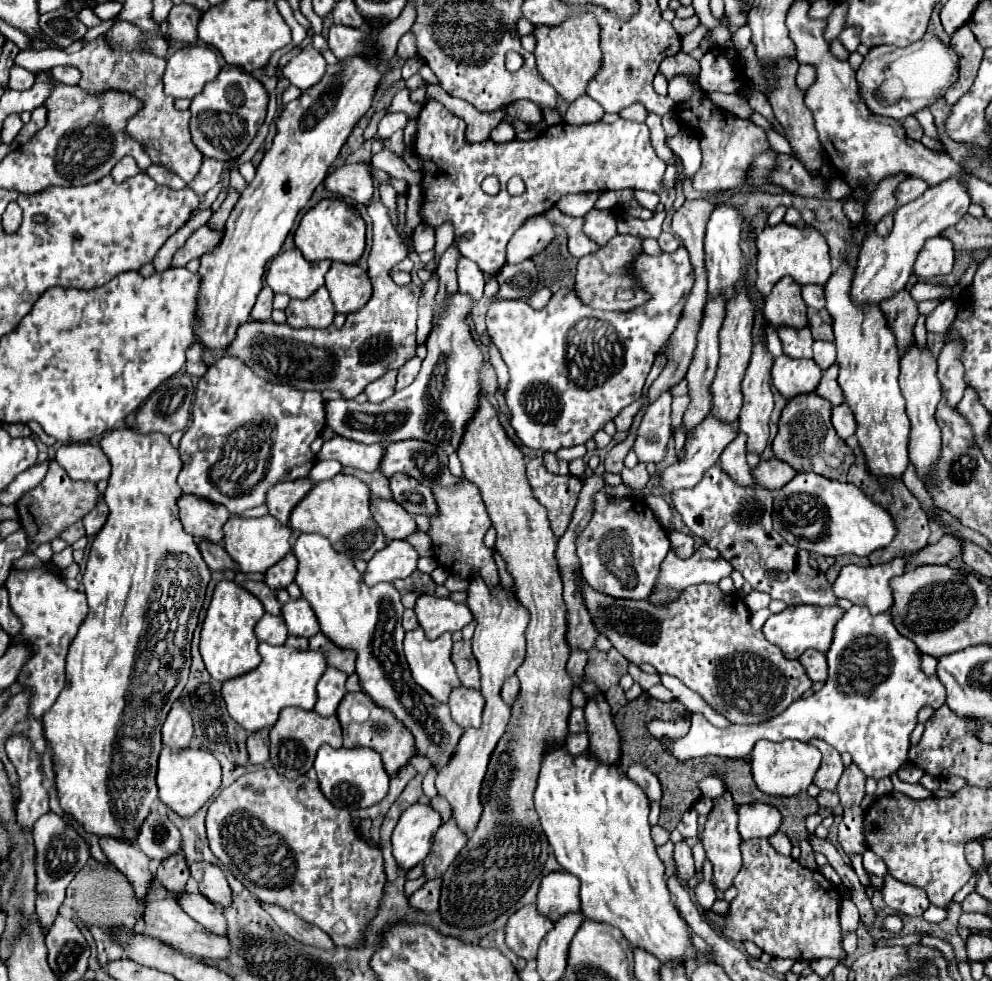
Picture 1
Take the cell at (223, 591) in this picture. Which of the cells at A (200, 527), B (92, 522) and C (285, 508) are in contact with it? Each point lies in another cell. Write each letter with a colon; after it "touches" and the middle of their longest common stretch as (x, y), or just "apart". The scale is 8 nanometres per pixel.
A: apart
B: apart
C: apart

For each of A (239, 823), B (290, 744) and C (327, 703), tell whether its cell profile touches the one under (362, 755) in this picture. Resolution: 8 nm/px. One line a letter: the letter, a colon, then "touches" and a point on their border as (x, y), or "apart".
A: touches (326, 797)
B: touches (319, 748)
C: apart

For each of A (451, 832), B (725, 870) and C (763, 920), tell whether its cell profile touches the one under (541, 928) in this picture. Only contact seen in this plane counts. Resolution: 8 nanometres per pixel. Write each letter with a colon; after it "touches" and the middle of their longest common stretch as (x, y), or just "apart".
A: apart
B: apart
C: apart

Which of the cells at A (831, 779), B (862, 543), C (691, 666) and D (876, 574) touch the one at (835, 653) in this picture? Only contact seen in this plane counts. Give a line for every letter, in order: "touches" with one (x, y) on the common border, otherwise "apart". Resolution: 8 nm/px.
A: touches (825, 743)
B: apart
C: touches (768, 719)
D: touches (869, 610)

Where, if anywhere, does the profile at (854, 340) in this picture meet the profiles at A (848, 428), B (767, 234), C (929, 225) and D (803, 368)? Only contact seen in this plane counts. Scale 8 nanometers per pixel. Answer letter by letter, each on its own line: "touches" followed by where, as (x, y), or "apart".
A: touches (853, 415)
B: touches (828, 279)
C: touches (850, 291)
D: apart

